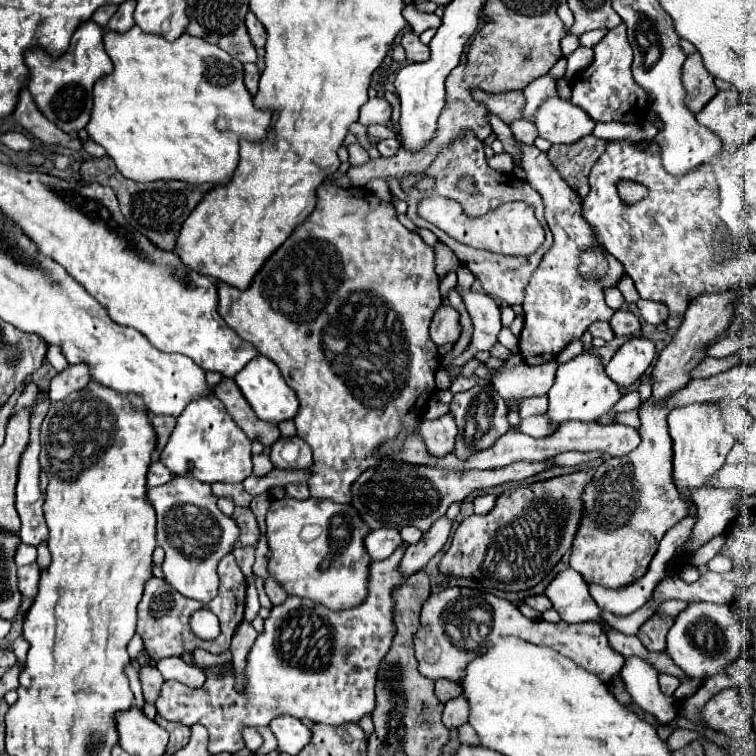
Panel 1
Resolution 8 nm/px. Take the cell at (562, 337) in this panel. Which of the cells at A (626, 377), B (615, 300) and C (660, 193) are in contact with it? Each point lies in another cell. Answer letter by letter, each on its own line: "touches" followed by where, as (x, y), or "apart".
A: apart
B: touches (605, 300)
C: touches (592, 226)

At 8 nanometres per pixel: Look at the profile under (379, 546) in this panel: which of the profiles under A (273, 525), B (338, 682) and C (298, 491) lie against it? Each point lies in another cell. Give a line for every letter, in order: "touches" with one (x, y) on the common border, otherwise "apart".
A: touches (366, 547)
B: touches (388, 557)
C: apart

